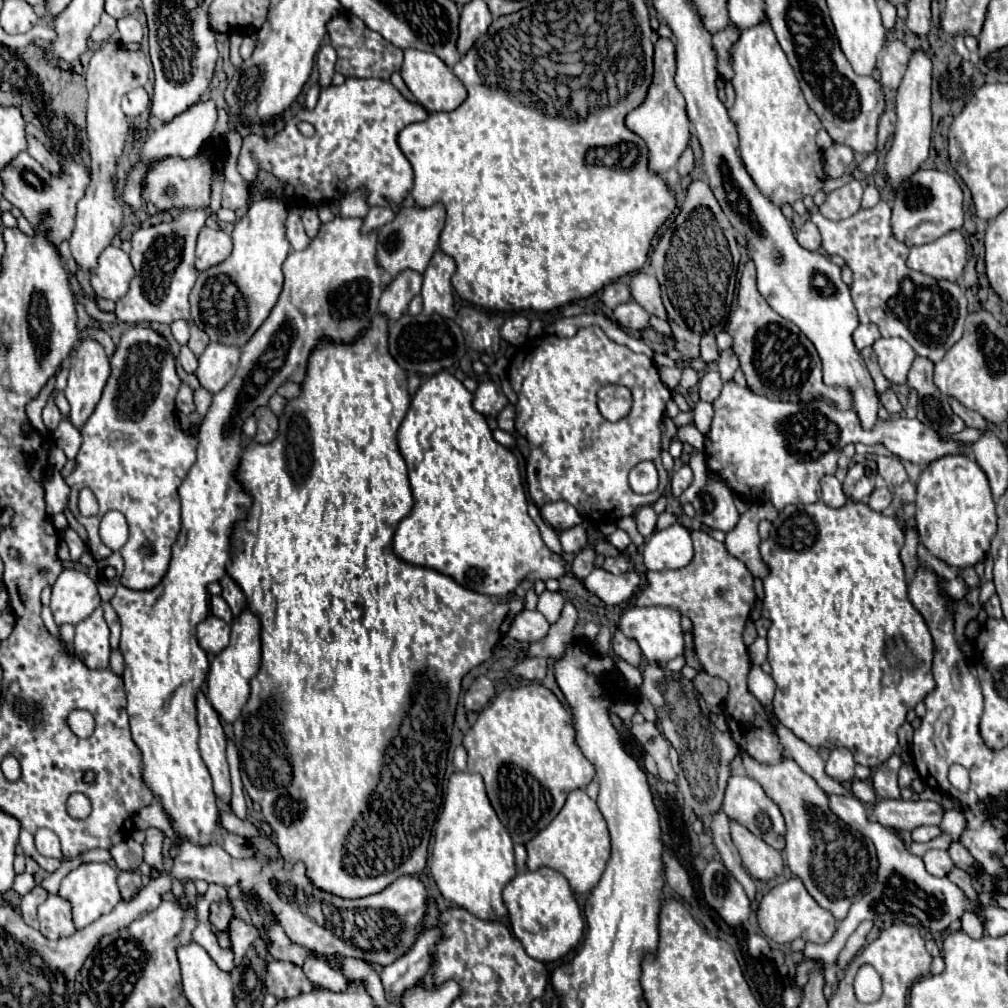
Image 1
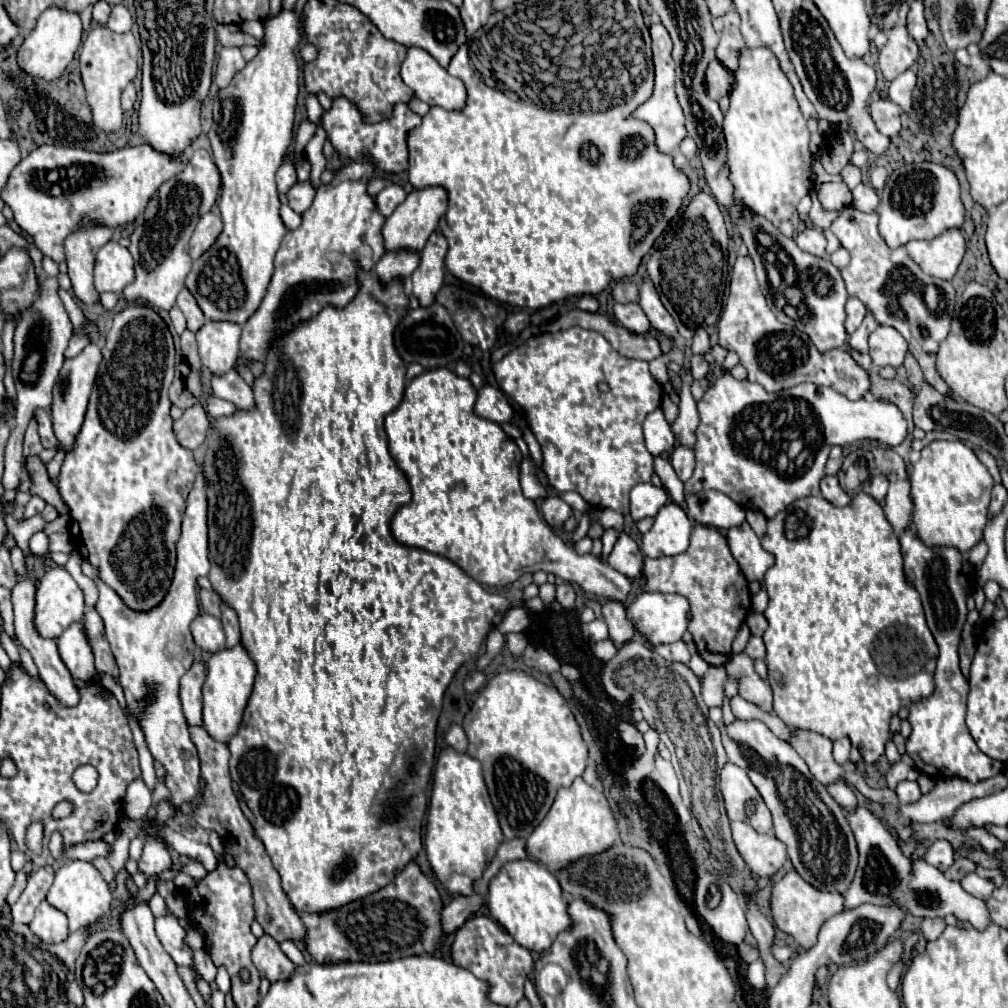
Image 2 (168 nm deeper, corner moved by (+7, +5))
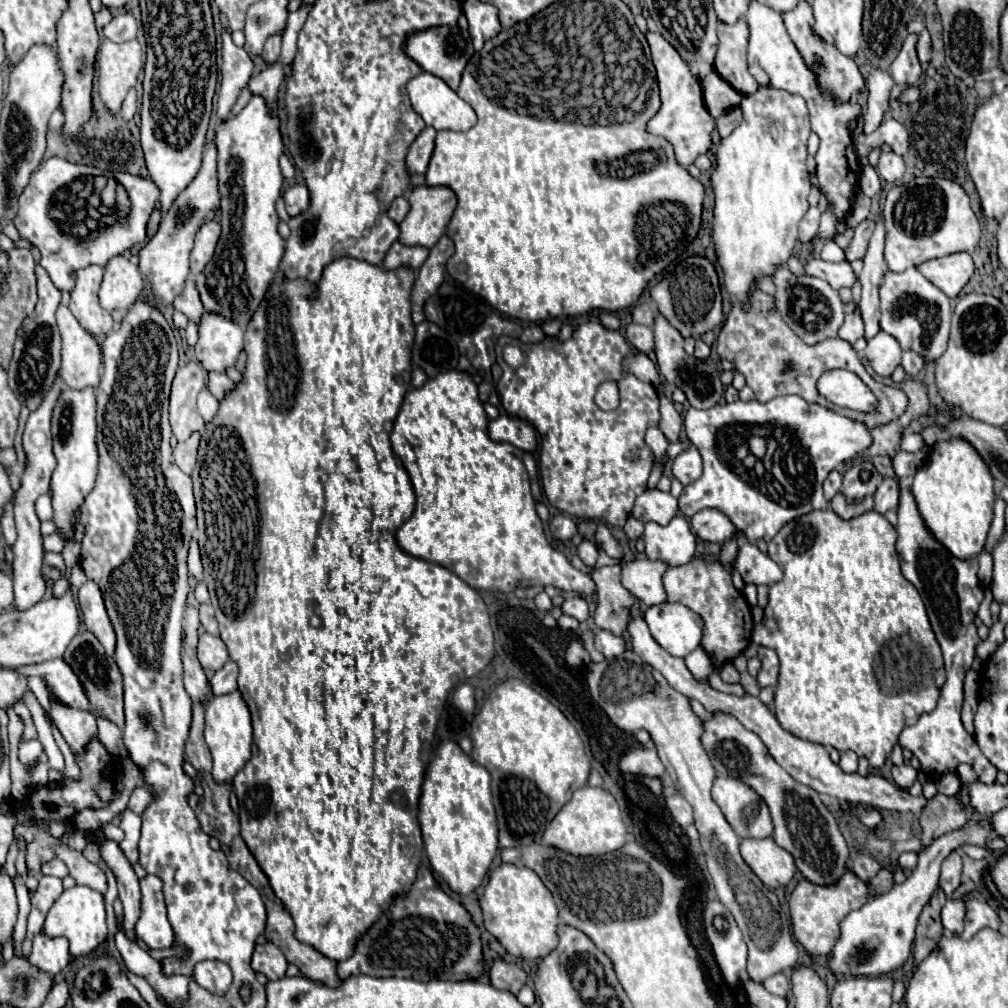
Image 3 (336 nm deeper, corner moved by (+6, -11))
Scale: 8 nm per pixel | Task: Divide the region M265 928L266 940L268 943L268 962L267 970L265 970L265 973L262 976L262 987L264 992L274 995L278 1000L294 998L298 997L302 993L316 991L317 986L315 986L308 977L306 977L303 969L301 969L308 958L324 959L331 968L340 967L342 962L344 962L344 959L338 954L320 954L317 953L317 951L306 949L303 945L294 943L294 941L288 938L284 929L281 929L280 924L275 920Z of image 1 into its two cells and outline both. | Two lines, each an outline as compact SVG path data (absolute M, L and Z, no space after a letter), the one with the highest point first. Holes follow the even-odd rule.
M275 920L265 928L268 943L268 960L285 961L297 965L300 968L304 966L304 963L310 957L324 959L331 968L340 967L342 962L344 962L344 959L338 954L320 954L317 951L306 949L303 945L294 943Z
M268 960L266 969L262 976L262 987L264 992L278 1000L298 997L317 989L303 969L292 963Z

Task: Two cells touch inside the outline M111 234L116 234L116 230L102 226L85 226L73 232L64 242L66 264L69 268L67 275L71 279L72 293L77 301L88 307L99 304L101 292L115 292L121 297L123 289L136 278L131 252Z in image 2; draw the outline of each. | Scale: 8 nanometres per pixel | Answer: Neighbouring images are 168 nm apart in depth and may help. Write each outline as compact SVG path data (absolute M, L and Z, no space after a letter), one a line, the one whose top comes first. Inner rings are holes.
M85 226L73 232L64 242L66 264L72 293L88 307L99 304L100 292L95 288L94 264L97 251L114 240L116 230L102 226Z
M117 239L107 242L97 251L94 283L98 292L115 292L121 297L123 289L133 283L135 278L133 256Z

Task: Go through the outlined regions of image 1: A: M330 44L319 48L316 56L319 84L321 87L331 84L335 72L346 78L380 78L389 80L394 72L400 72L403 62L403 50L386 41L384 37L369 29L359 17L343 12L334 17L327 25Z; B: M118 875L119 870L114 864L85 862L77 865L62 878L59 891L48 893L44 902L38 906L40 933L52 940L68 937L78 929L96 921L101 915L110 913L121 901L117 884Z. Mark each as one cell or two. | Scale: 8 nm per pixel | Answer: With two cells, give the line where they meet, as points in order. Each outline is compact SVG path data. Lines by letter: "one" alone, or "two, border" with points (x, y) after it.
A: two, border (330, 43), (336, 54), (335, 71)
B: two, border (57, 892), (71, 905), (72, 921), (76, 930)

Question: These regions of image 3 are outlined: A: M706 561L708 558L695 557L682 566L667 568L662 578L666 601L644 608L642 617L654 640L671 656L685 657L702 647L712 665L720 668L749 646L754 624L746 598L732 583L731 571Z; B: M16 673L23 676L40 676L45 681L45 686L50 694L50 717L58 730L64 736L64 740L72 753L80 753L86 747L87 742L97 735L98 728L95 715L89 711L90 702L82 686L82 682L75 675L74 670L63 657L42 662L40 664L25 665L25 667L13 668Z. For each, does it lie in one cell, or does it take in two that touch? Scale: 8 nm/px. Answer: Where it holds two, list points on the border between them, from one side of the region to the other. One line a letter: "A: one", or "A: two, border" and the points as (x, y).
A: two, border (666, 601), (682, 603), (701, 618), (700, 646)
B: two, border (50, 695), (73, 707), (88, 711)

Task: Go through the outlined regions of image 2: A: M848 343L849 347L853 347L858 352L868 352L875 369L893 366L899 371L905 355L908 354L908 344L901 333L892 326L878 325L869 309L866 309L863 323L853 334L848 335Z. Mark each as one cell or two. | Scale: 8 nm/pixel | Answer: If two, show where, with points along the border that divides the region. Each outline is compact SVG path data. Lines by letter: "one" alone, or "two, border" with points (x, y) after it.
A: two, border (877, 324), (867, 338), (868, 351)

